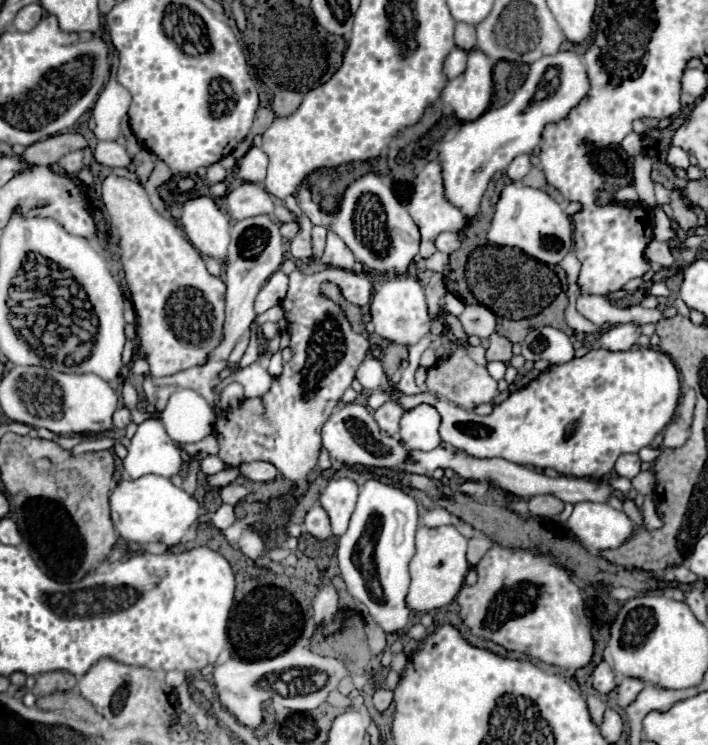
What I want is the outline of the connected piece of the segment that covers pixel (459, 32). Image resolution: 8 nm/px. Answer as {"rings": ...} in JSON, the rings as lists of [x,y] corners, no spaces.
{"rings":[[[456,24],[456,46],[470,52],[476,46],[476,28],[470,24]]]}

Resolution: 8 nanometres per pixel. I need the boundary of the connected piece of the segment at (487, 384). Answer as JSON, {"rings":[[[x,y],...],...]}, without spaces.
{"rings":[[[458,348],[450,358],[438,360],[432,368],[428,368],[428,378],[426,386],[430,392],[436,392],[438,396],[444,396],[446,400],[462,406],[462,408],[472,408],[484,402],[492,402],[496,396],[496,380],[492,376],[486,376],[486,368],[476,364],[464,348]]]}

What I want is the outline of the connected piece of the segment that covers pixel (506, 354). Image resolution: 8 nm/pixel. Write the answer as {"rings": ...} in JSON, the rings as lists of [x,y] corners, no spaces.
{"rings":[[[492,334],[492,338],[490,338],[490,358],[512,358],[512,344],[506,338]]]}

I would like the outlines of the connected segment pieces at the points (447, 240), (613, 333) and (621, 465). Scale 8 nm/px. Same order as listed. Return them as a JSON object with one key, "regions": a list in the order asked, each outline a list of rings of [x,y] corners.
{"regions":[[[[442,232],[442,234],[438,234],[438,238],[436,238],[436,248],[438,248],[440,252],[452,254],[454,250],[460,248],[458,234],[454,234],[454,232]]],[[[616,324],[612,326],[608,332],[604,332],[600,336],[600,346],[608,348],[608,350],[630,350],[638,338],[642,334],[642,326],[640,324]]],[[[622,454],[618,460],[616,460],[616,474],[618,476],[626,476],[626,478],[634,478],[638,472],[640,472],[640,464],[642,460],[638,458],[638,454]]]]}

